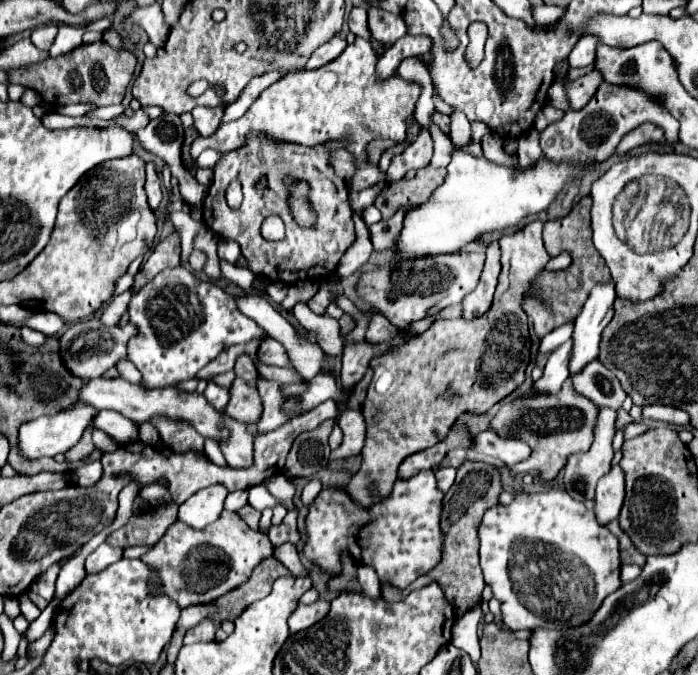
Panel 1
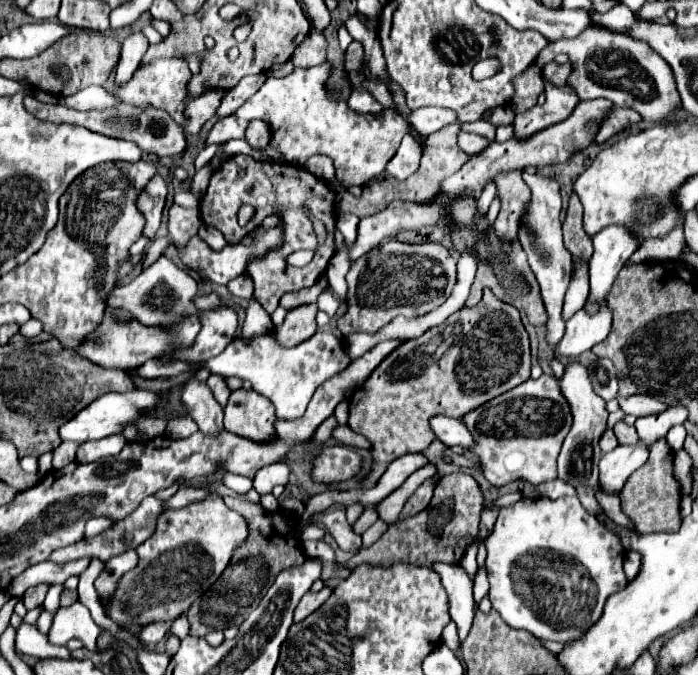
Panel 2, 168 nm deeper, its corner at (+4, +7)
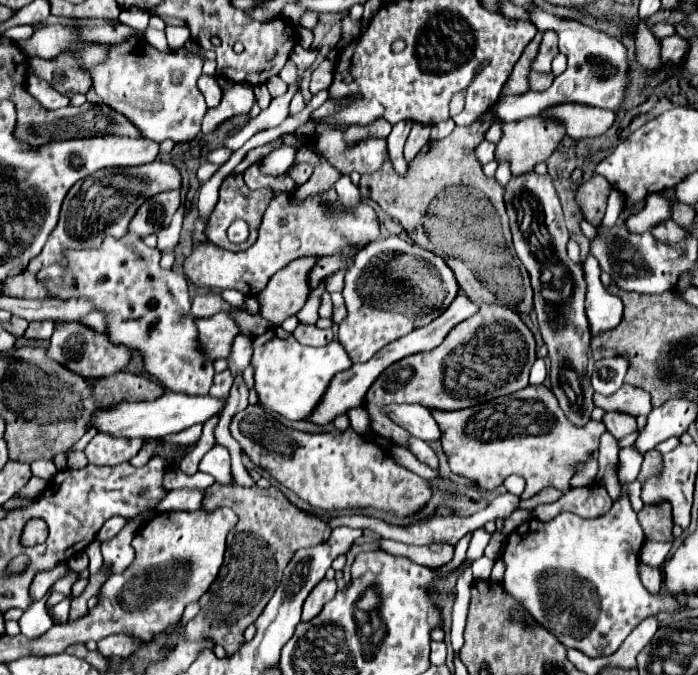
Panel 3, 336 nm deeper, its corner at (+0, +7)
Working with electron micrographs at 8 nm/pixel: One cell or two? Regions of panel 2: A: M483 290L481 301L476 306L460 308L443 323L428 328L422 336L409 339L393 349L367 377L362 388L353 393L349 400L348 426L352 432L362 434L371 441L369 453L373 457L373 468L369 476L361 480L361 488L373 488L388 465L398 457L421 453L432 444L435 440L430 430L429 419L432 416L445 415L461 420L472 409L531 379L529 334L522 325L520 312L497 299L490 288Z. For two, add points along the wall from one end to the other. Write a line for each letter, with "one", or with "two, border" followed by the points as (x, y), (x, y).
A: one

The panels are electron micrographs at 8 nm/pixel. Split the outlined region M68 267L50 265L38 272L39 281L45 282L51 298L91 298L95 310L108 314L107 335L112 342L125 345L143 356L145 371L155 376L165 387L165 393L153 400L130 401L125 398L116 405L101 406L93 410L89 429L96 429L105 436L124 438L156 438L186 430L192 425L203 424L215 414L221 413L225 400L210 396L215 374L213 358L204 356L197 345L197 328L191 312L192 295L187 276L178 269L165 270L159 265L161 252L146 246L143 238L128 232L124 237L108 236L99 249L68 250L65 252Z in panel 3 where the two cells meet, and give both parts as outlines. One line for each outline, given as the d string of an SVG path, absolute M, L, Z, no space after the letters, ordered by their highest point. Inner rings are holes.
M128 232L124 237L108 236L99 249L68 250L68 267L50 265L38 272L39 281L45 282L51 298L91 298L95 310L108 314L107 335L112 342L125 345L143 356L145 371L163 383L165 390L183 395L206 396L215 374L213 358L204 356L197 345L197 328L191 312L192 295L187 276L178 269L165 270L159 265L161 252L146 246L143 238Z
M165 390L164 394L153 400L130 401L125 398L116 405L101 406L93 410L89 429L96 429L105 436L124 438L156 438L161 440L168 434L174 434L186 430L192 425L203 424L215 414L221 413L225 406L225 400L215 399L210 396L194 396L174 393Z

